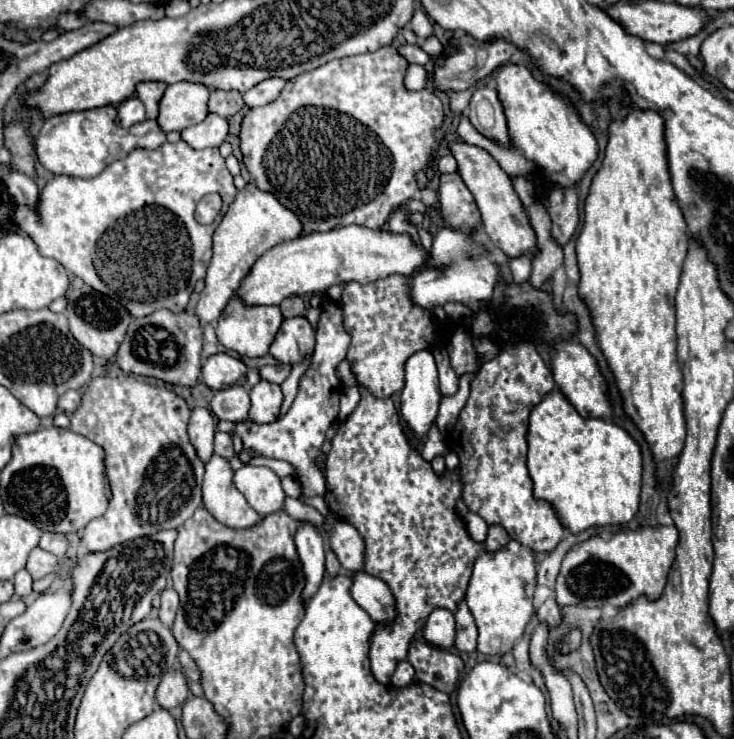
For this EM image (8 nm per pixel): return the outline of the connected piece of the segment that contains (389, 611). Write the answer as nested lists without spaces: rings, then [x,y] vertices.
[[[364,571],[352,575],[352,597],[372,617],[374,623],[394,619],[394,597],[384,581]]]

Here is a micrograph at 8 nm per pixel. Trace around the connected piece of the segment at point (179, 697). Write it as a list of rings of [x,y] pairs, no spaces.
[[[168,671],[156,689],[156,703],[162,709],[174,709],[184,705],[186,697],[188,697],[186,677],[180,671]]]

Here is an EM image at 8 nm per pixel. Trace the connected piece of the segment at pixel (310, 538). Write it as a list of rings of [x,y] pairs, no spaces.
[[[304,523],[296,533],[296,551],[304,569],[304,601],[308,601],[320,587],[325,576],[325,538],[314,529],[312,523]]]

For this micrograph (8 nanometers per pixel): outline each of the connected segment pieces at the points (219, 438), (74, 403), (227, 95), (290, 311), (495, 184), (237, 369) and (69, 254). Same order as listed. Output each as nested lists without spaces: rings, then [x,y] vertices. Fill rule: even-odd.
[[[216,433],[216,437],[214,437],[214,453],[224,457],[224,459],[230,459],[234,455],[232,437],[228,433]]]
[[[66,391],[66,393],[62,393],[60,395],[60,399],[58,399],[58,409],[62,409],[64,413],[72,413],[78,405],[80,405],[80,391]]]
[[[212,91],[208,99],[208,111],[216,113],[220,117],[230,117],[236,115],[244,107],[242,95],[238,91]]]
[[[286,297],[282,303],[280,303],[280,309],[282,309],[282,315],[286,319],[290,317],[298,317],[298,315],[306,315],[306,303],[302,297]]]
[[[450,141],[448,149],[458,163],[458,173],[462,177],[462,181],[468,185],[468,189],[472,191],[472,195],[478,203],[478,209],[482,213],[482,225],[484,225],[484,231],[490,237],[490,241],[510,257],[534,253],[536,251],[534,229],[530,227],[528,215],[522,209],[522,203],[510,183],[510,177],[502,171],[502,167],[494,161],[494,157],[488,151],[484,151],[476,145],[468,145],[464,141]]]
[[[228,353],[210,355],[206,363],[202,365],[202,381],[210,389],[224,389],[228,385],[244,385],[246,373],[248,373],[248,367],[240,359]]]
[[[178,141],[164,143],[156,151],[132,151],[126,159],[114,161],[100,175],[90,179],[58,175],[40,191],[34,209],[28,205],[16,205],[10,221],[14,221],[22,233],[30,235],[40,255],[56,259],[98,293],[120,299],[128,313],[138,319],[156,309],[168,309],[172,313],[182,313],[186,309],[196,281],[206,275],[212,259],[212,233],[228,211],[234,195],[236,187],[232,175],[218,149],[196,151],[184,141]],[[208,193],[218,193],[222,197],[222,211],[214,223],[200,225],[194,219],[194,209]]]

